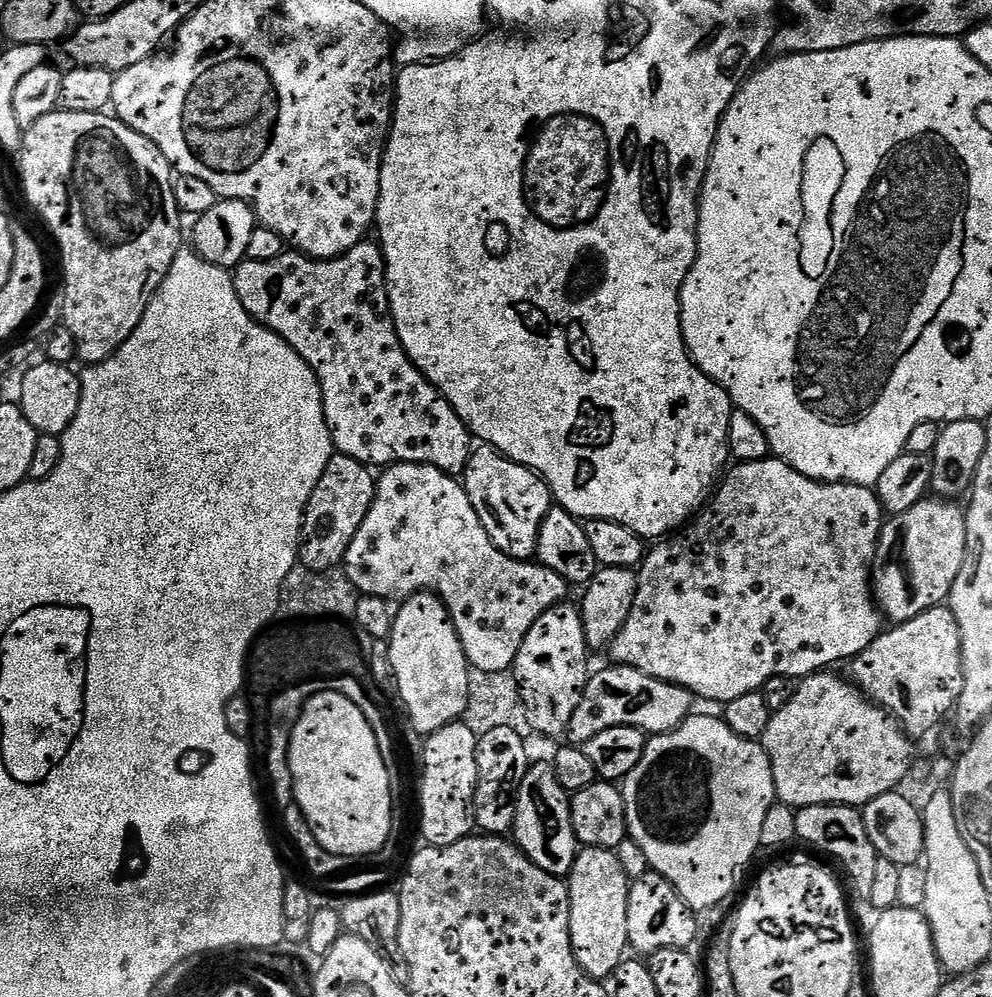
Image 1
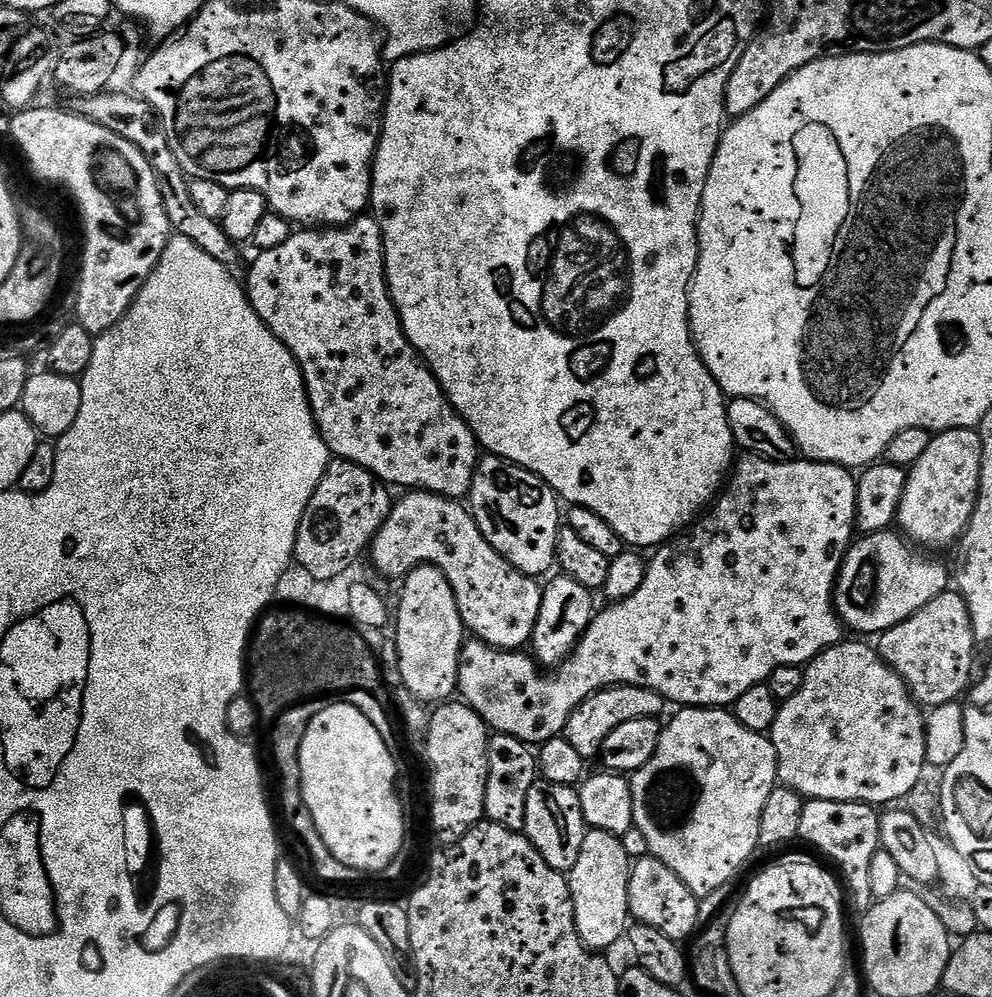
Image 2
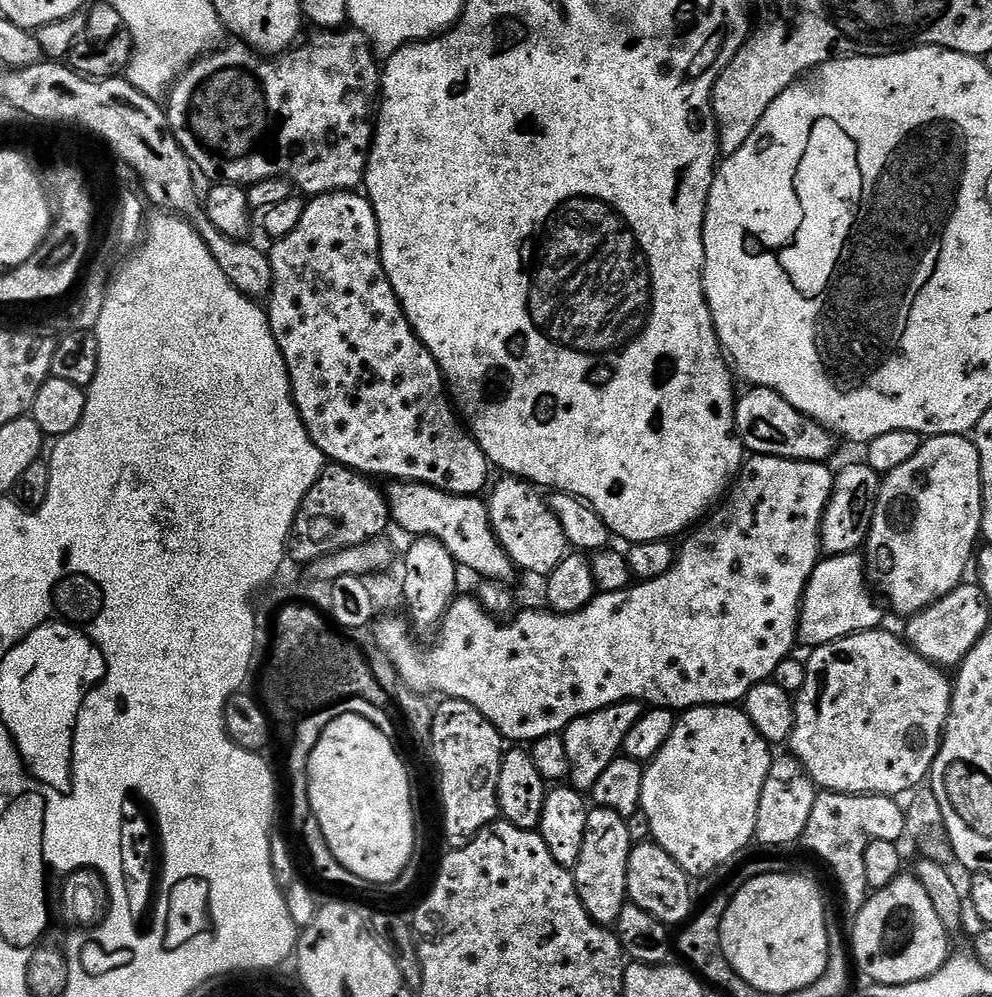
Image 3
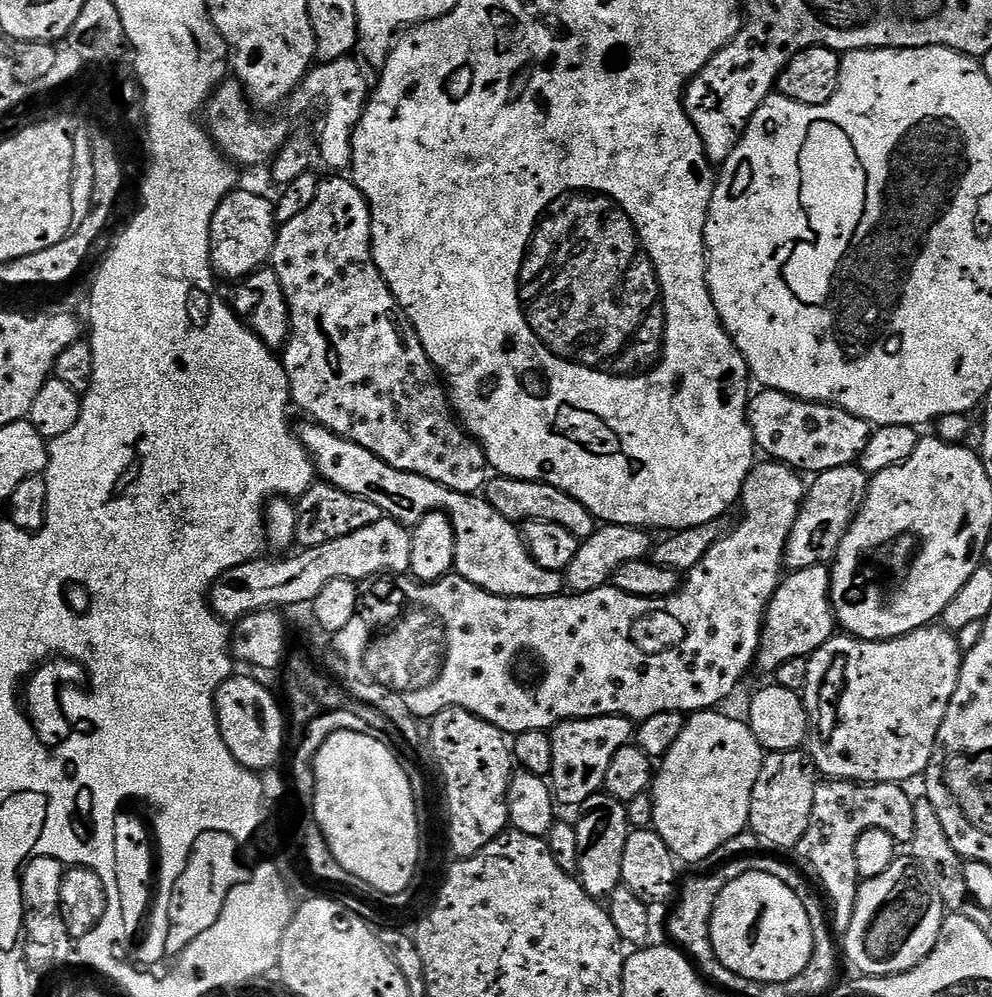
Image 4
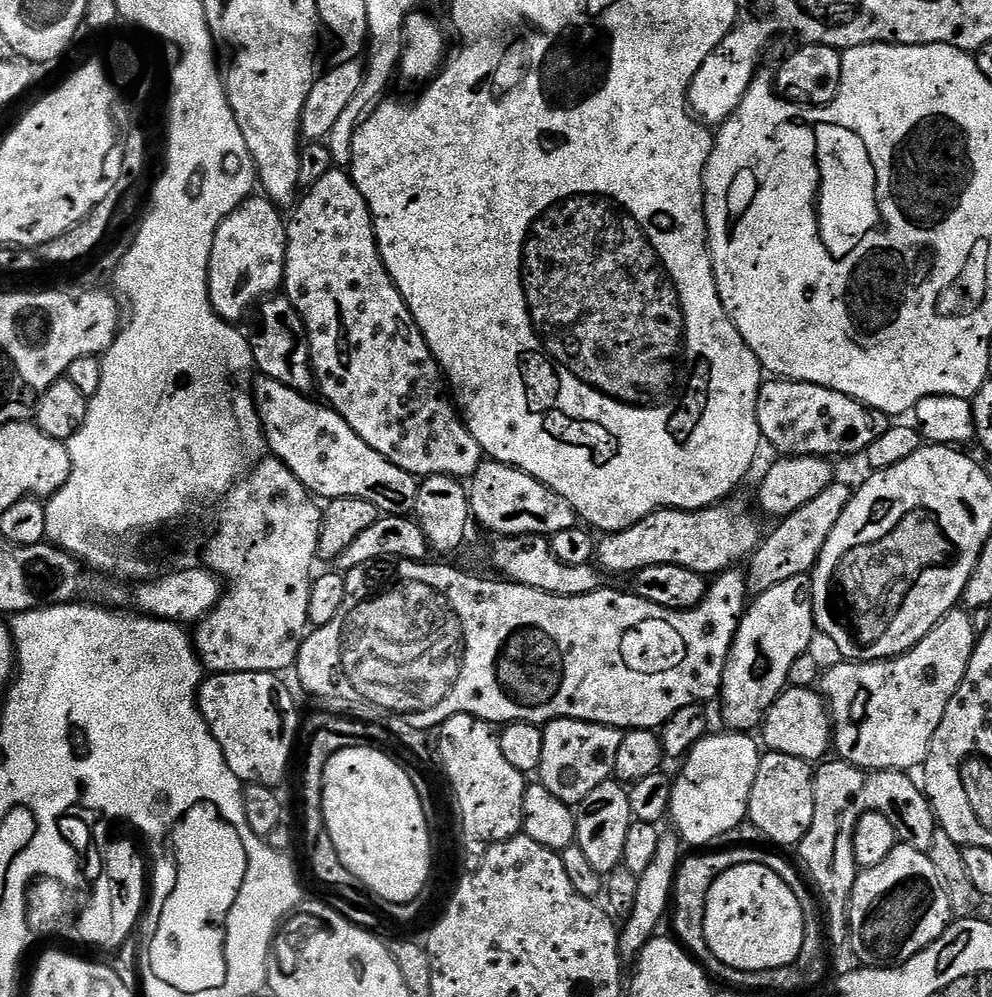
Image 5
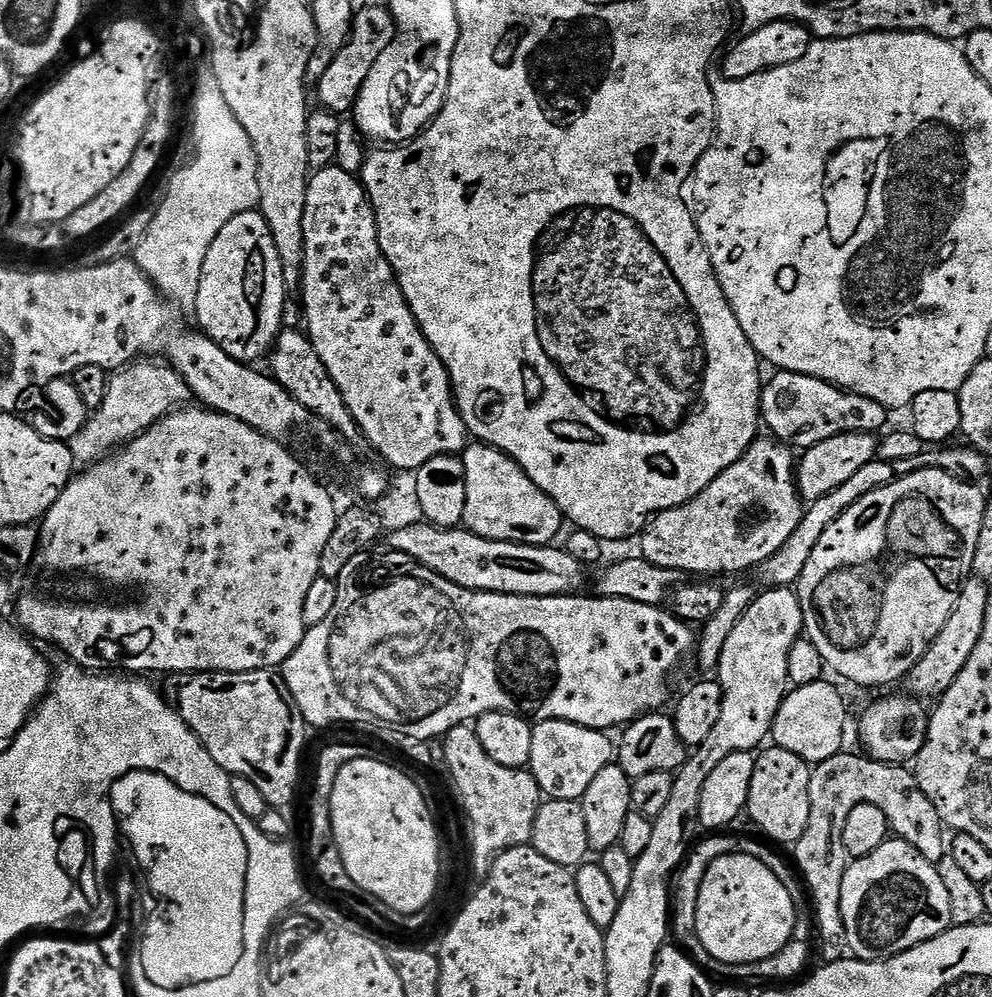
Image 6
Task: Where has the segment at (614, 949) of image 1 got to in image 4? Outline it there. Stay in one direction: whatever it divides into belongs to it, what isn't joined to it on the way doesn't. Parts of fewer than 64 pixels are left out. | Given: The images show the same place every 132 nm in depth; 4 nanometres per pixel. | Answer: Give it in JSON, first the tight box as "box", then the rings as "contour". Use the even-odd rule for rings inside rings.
{"box":[575,794,630,898],"contour":[[[597,794],[582,805],[581,812],[584,813],[580,820],[575,821],[580,851],[578,879],[589,896],[607,898],[622,884],[622,849],[626,847],[626,838],[630,831],[628,805],[613,796]]]}

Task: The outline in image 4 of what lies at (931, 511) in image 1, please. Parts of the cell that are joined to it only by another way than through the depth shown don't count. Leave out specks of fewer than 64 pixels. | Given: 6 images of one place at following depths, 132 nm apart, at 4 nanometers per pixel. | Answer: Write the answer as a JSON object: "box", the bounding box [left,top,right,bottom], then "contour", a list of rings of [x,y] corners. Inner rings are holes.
{"box":[755,565,838,674],"contour":[[[825,565],[797,568],[789,571],[776,588],[776,594],[764,613],[764,629],[760,635],[760,650],[756,653],[755,667],[768,674],[775,673],[782,662],[795,656],[811,656],[826,641],[832,639],[838,625],[830,595],[831,571]]]}

